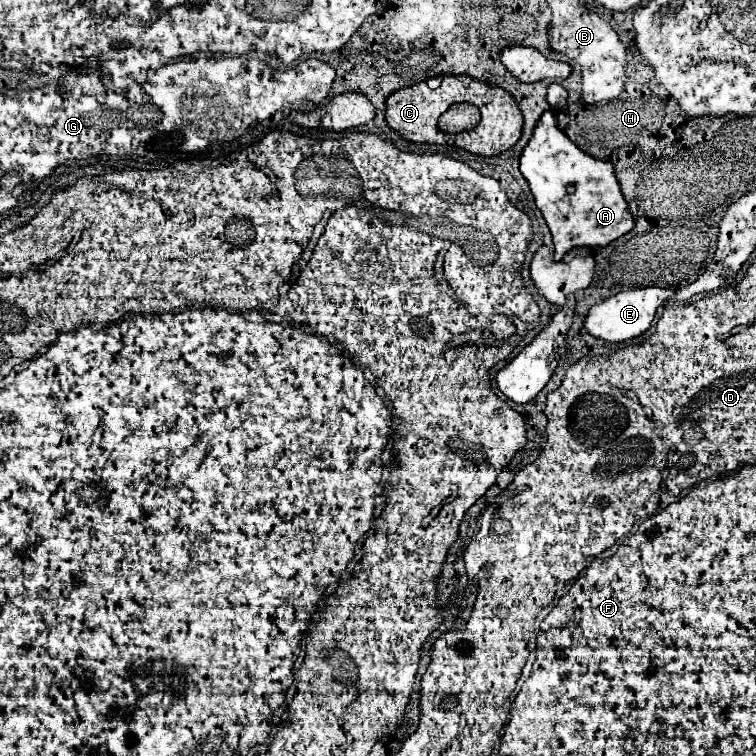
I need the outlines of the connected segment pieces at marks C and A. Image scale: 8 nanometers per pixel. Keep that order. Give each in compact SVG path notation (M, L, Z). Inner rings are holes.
M443 75L435 89L427 81L423 81L391 93L387 99L387 123L409 141L419 141L419 135L431 135L435 139L435 121L439 119L439 115L445 113L453 103L461 101L477 105L481 111L481 121L473 131L457 133L453 137L455 147L461 147L475 155L499 155L519 141L523 131L523 113L519 111L517 101L505 89L465 75Z
M553 111L543 113L543 117L539 119L539 123L533 131L531 141L527 143L527 147L521 153L521 167L519 167L521 173L525 175L525 179L529 181L531 193L535 197L535 205L539 207L539 211L543 213L543 217L551 229L553 243L555 243L555 261L563 259L563 255L575 247L605 247L635 227L633 215L629 213L627 201L621 193L613 163L595 159L595 157L587 155L585 151L581 151L557 125L559 123L557 123L557 117ZM569 185L575 187L573 193L567 191Z

